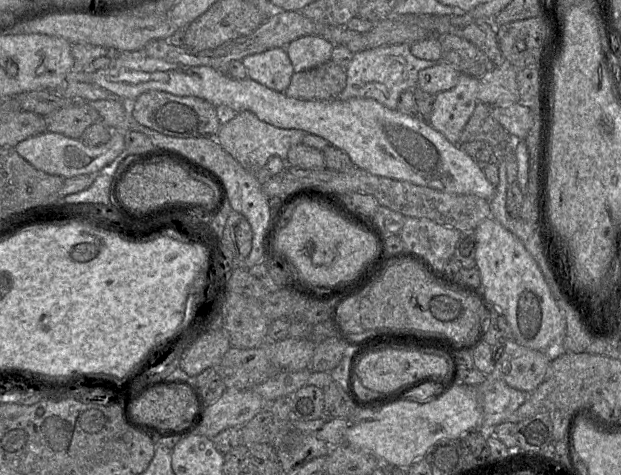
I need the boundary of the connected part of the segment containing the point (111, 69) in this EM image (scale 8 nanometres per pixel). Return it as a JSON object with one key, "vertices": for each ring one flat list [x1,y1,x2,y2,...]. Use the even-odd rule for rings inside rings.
{"vertices":[[121,52,113,56,108,68,92,70,95,82,112,92,122,101,125,110,133,115,134,102,142,93,150,90,164,91,176,96,195,96,218,107,224,105,239,113,251,111,260,120,283,129,299,129,320,136,329,144,343,150,353,165,367,172,415,185,429,187,445,193,476,195,490,200,495,193,483,172,483,165,471,158,458,144,452,144,435,130,427,120,418,115,409,115,397,109,389,109,372,98,350,98,348,100,300,100,288,97,284,92,274,91,249,77,235,79,210,66,187,66,149,57,142,52]]}

